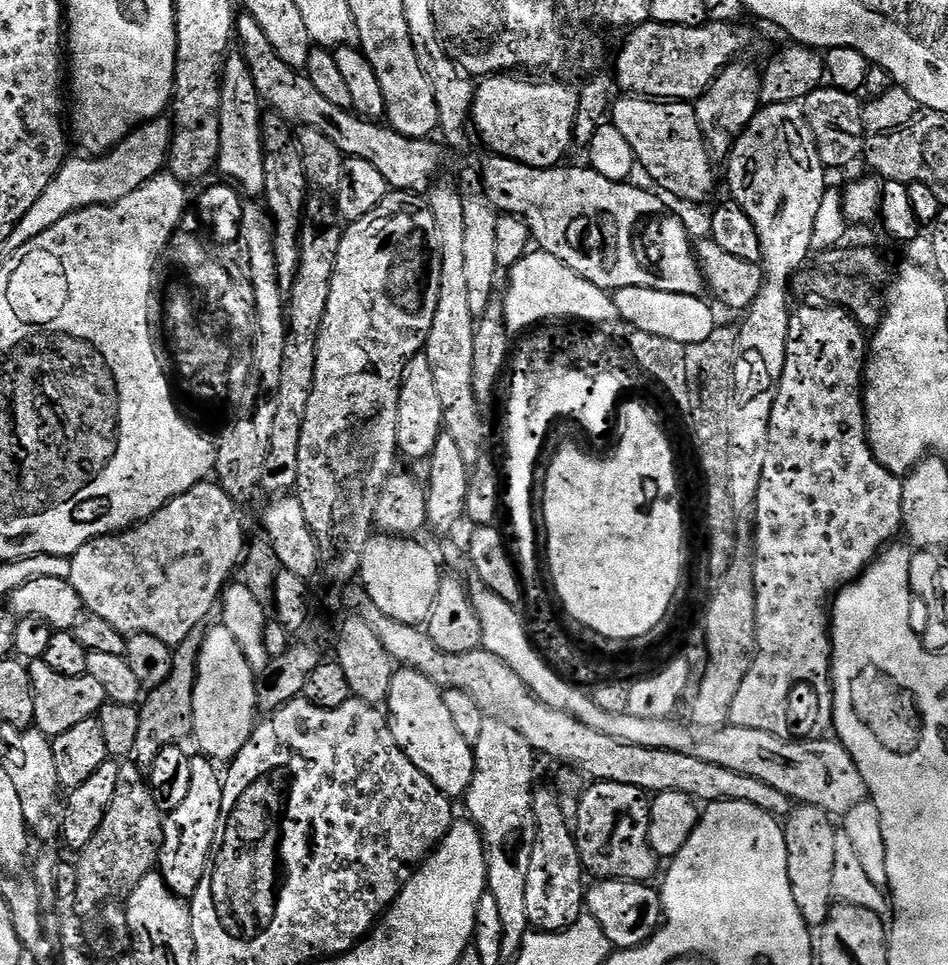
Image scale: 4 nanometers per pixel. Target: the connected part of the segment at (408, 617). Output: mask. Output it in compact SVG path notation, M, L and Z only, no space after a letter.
M373 534L366 542L366 550L362 554L358 580L384 616L420 626L427 621L434 606L442 571L436 565L431 550L418 541L416 538Z

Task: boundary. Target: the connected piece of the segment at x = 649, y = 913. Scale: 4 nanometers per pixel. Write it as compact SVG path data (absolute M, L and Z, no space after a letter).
M602 880L587 889L586 912L602 926L602 934L611 942L613 949L636 948L644 944L662 923L660 893L655 887L639 880Z

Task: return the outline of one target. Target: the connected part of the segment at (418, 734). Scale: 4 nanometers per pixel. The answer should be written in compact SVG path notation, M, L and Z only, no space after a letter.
M401 667L392 676L386 712L390 717L394 742L402 746L406 758L410 758L410 762L414 762L414 766L418 766L418 770L422 770L422 774L426 774L426 778L430 778L430 782L434 782L434 786L438 786L438 790L445 796L463 797L470 786L470 778L474 778L473 745L468 744L466 738L462 738L462 734L458 734L458 729L454 727L454 721L449 708L446 707L441 688L433 680L426 678L426 674L413 668Z

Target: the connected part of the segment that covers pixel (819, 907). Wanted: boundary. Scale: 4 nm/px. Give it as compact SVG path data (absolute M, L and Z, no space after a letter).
M802 804L793 807L782 824L786 838L790 894L794 894L794 902L812 930L824 925L834 903L834 838L838 828L832 825L832 820L833 817L818 806Z

